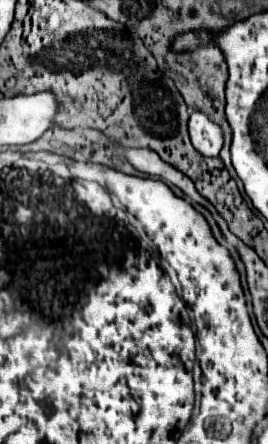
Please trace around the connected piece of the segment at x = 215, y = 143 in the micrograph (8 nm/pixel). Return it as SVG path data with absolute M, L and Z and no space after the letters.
M193 112L189 116L189 134L191 144L202 156L215 157L215 153L220 153L223 146L223 132L203 112Z

